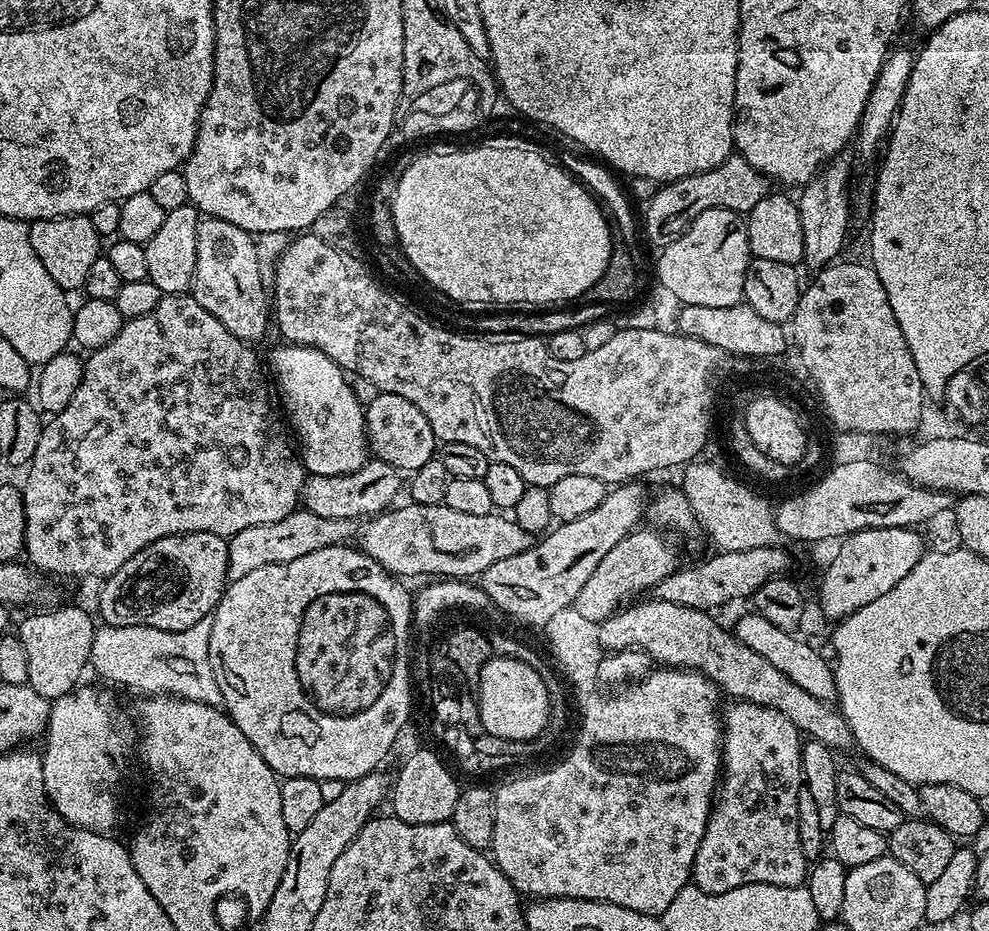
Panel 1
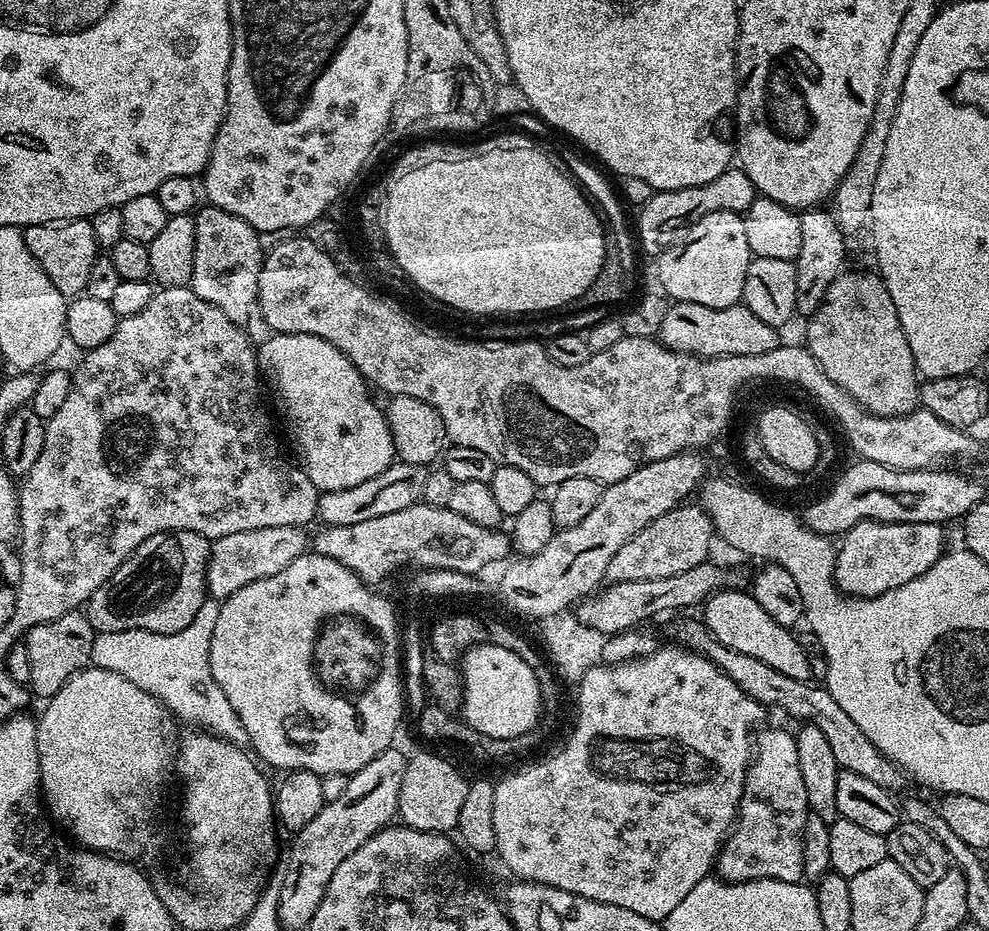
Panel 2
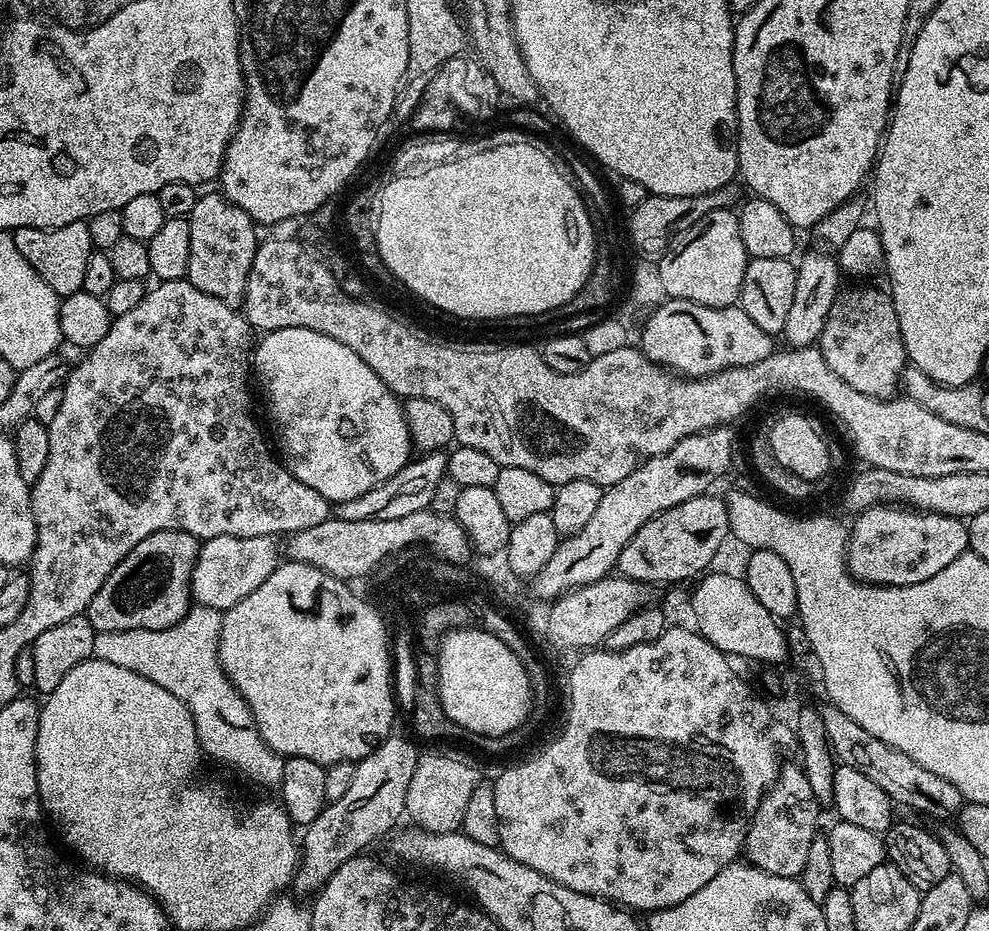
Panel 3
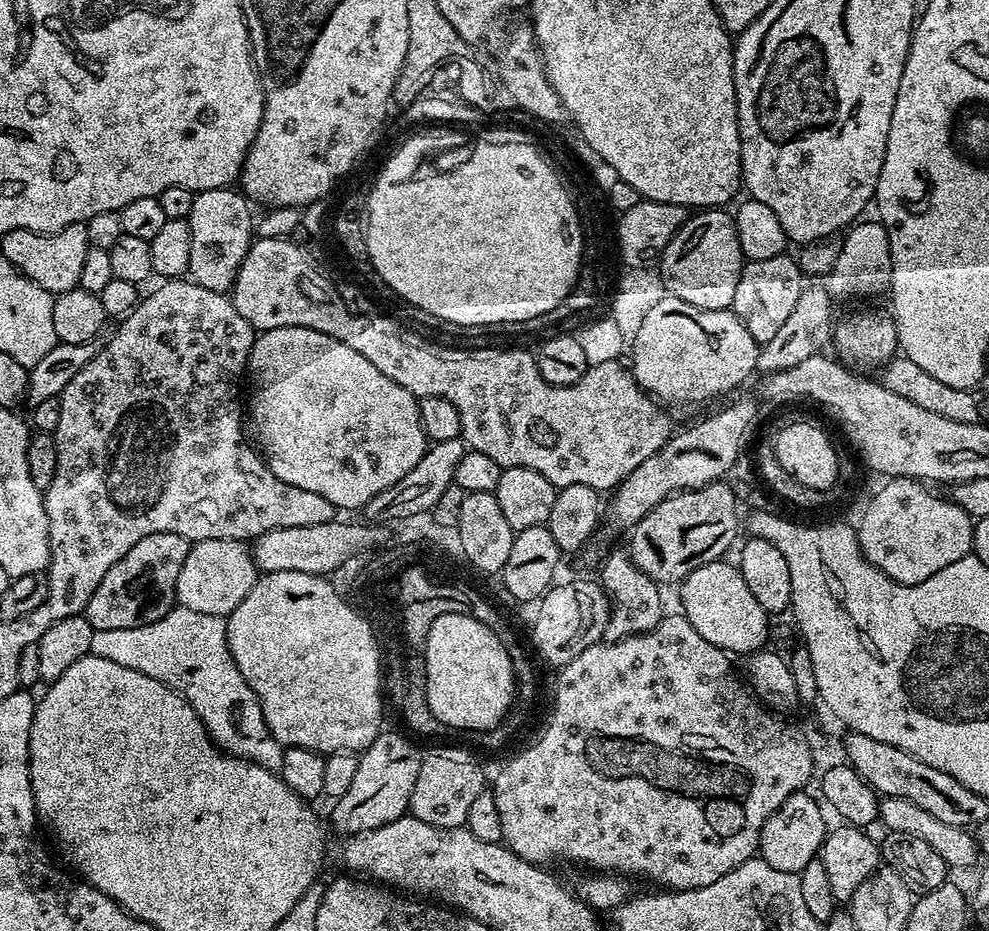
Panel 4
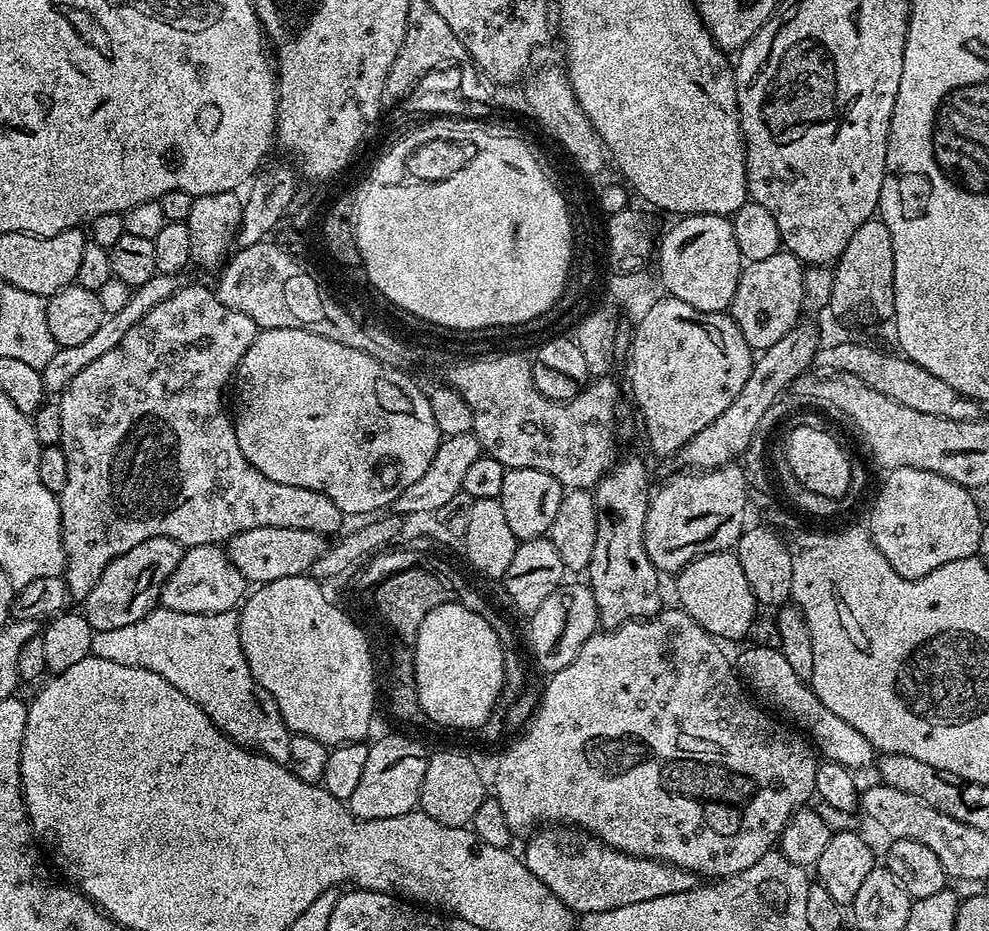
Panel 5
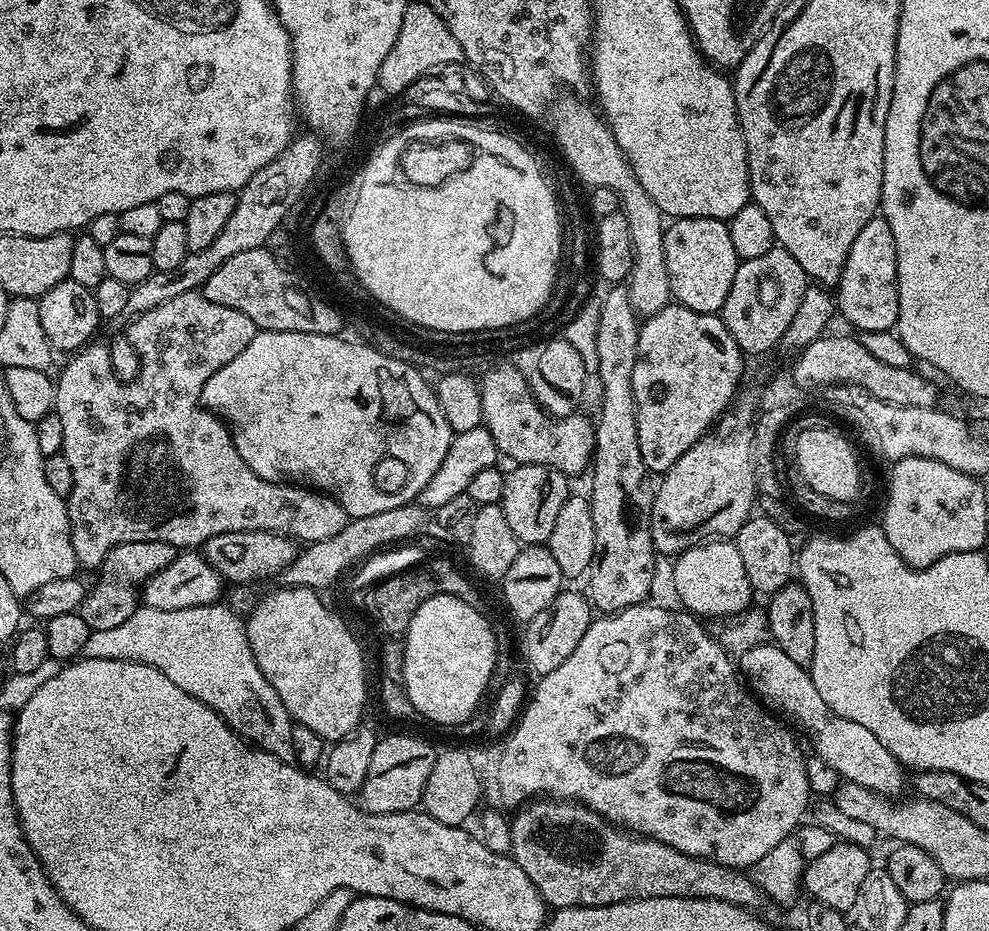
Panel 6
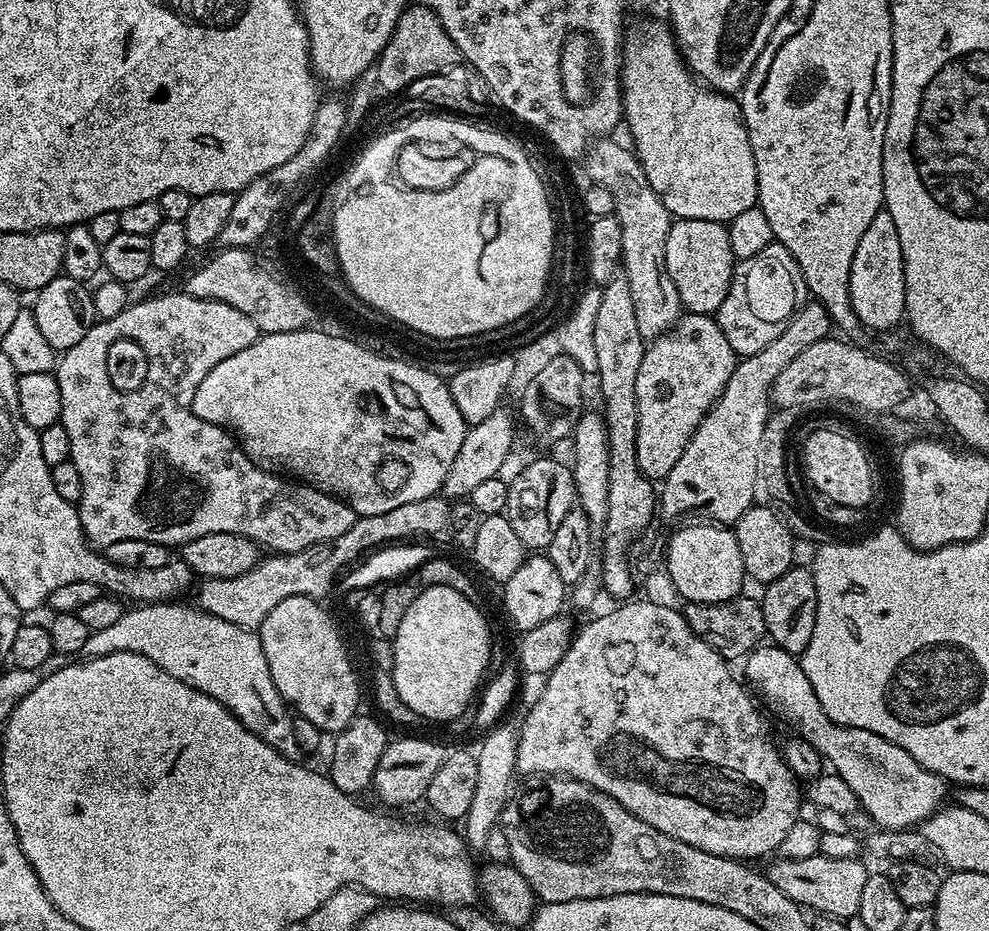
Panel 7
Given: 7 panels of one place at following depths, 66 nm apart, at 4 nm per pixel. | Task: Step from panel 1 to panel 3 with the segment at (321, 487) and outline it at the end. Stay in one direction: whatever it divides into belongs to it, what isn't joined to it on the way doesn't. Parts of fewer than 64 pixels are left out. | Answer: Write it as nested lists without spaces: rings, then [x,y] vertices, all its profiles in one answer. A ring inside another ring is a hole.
[[[425,452],[417,458],[409,459],[408,464],[394,478],[366,490],[366,494],[358,494],[358,498],[350,498],[346,502],[335,505],[334,516],[338,520],[362,522],[378,518],[406,518],[406,514],[425,511],[434,498],[434,489],[438,482],[446,478],[448,471],[448,452]]]

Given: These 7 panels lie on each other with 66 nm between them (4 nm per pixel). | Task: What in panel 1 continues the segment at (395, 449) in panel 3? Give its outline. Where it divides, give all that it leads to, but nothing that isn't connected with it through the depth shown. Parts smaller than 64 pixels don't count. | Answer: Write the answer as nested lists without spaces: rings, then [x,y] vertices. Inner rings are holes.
[[[288,344],[283,346],[272,356],[272,372],[280,383],[280,396],[284,399],[284,408],[288,411],[287,423],[292,423],[291,431],[296,431],[295,439],[299,444],[298,455],[304,465],[305,473],[313,476],[337,476],[350,474],[358,470],[370,459],[370,445],[368,443],[368,430],[364,426],[365,405],[358,402],[354,394],[349,377],[344,369],[339,368],[322,350],[317,348],[304,348],[301,344]]]

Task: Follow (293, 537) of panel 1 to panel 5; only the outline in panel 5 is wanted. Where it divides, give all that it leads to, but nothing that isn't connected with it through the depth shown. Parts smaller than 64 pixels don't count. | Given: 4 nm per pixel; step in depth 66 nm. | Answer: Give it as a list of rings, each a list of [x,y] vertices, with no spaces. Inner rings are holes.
[[[199,544],[185,551],[174,574],[166,578],[160,591],[159,607],[178,610],[182,614],[230,612],[245,599],[244,588],[246,581],[243,574],[234,562],[230,562],[227,551],[221,545]]]

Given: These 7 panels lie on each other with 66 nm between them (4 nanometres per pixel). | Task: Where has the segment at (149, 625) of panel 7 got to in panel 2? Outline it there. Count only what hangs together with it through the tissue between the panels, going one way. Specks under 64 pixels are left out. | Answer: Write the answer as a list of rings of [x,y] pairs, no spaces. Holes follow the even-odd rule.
[[[205,599],[202,610],[194,614],[194,622],[174,634],[154,634],[150,630],[98,632],[91,663],[102,670],[114,670],[122,678],[130,678],[134,686],[142,686],[142,690],[157,696],[177,717],[196,723],[193,725],[197,729],[221,736],[231,744],[243,745],[248,738],[246,730],[210,670],[210,638],[214,638],[220,606],[219,600]]]

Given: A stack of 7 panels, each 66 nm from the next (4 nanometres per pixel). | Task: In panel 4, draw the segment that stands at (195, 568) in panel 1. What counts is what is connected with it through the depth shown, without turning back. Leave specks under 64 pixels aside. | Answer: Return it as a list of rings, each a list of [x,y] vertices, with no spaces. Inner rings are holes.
[[[150,534],[150,538],[142,538],[126,558],[114,562],[114,566],[106,570],[106,578],[102,578],[98,590],[94,590],[86,609],[92,631],[126,630],[130,626],[142,626],[162,619],[176,604],[178,573],[182,571],[182,562],[186,562],[189,547],[189,540],[182,538],[182,534]]]

